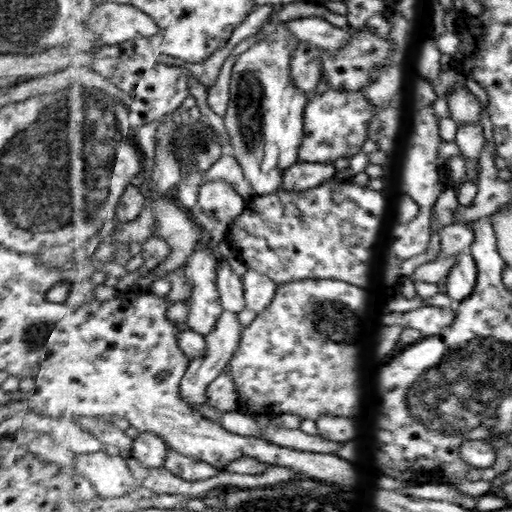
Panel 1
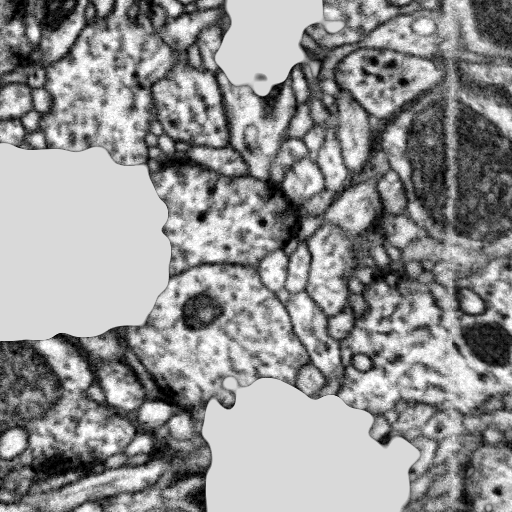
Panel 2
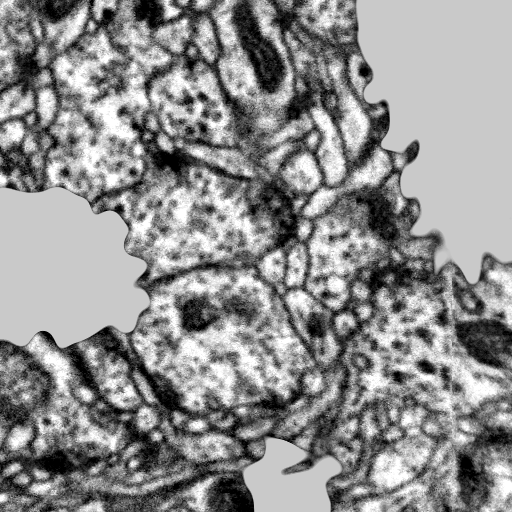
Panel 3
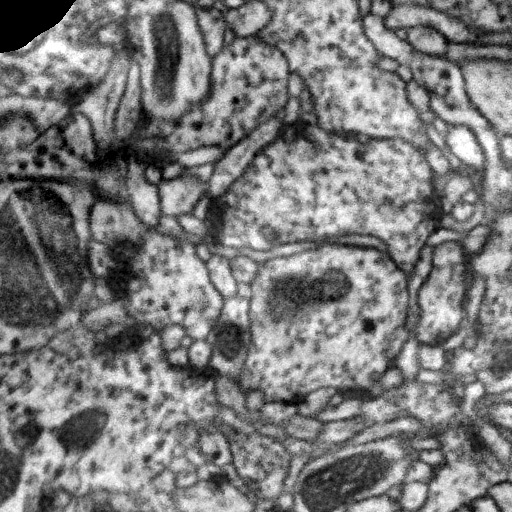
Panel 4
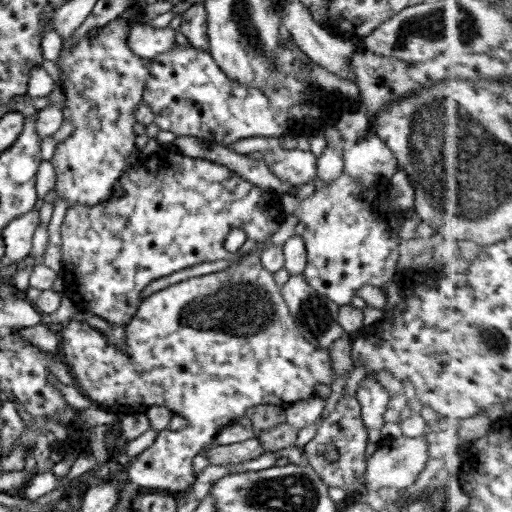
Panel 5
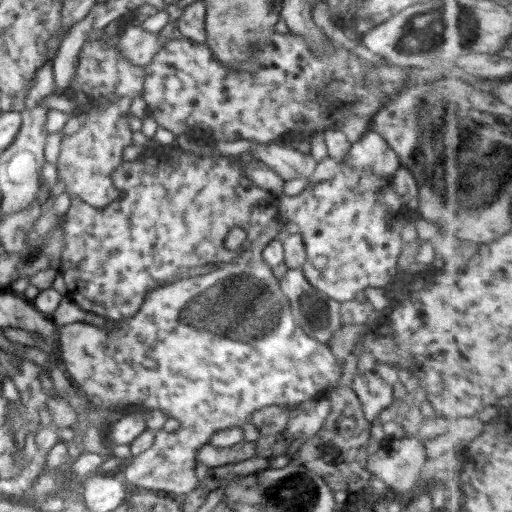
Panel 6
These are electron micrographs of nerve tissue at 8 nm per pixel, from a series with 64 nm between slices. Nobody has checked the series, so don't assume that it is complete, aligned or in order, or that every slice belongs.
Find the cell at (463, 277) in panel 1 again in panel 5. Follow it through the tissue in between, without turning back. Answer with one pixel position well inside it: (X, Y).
(18, 235)

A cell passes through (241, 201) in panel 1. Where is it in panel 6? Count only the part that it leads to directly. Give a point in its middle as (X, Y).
(285, 160)

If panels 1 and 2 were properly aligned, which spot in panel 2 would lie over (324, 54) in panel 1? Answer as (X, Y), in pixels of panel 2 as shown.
(201, 40)

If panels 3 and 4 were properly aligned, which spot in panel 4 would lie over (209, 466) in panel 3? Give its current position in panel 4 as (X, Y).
(387, 426)

